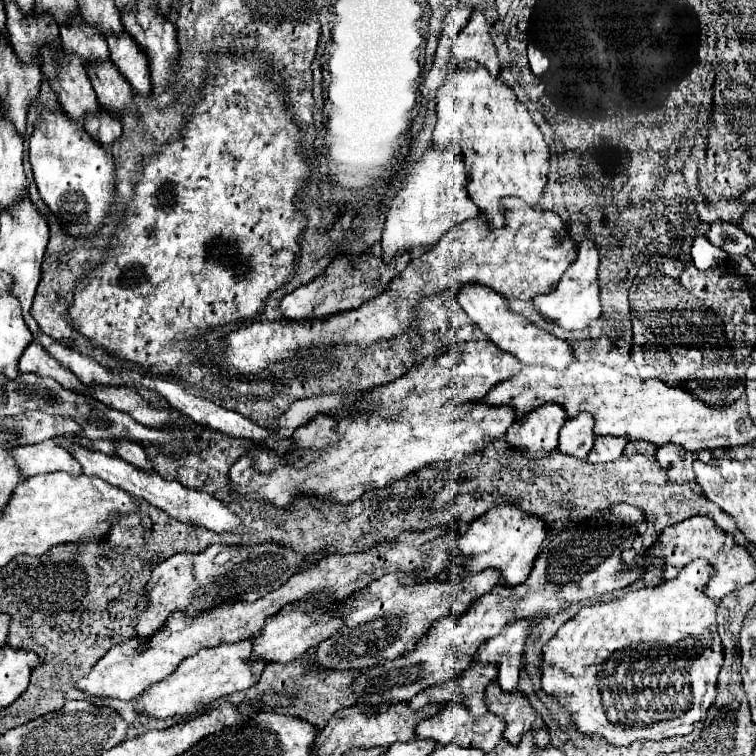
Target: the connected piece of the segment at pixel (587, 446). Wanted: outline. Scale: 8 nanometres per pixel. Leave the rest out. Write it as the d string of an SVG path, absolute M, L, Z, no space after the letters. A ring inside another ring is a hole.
M580 413L578 417L564 423L558 437L558 449L566 455L586 459L594 445L594 419L590 413Z

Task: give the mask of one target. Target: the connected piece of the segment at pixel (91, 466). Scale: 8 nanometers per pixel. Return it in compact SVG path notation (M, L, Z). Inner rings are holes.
M66 435L62 437L62 447L64 449L70 449L72 457L78 459L78 463L82 465L82 471L86 475L94 475L94 477L100 477L102 481L118 487L118 489L124 489L126 493L138 497L138 499L146 499L150 505L166 511L170 517L182 521L182 523L196 523L196 525L204 525L206 529L212 529L216 533L224 533L224 531L234 531L234 529L240 529L242 523L238 521L238 517L228 509L224 507L218 499L212 499L208 493L200 493L200 491L194 491L194 489L188 489L188 487L182 487L178 481L166 481L162 479L158 473L148 473L148 471L142 471L134 465L130 465L128 461L124 461L122 457L110 457L106 453L98 453L98 451L92 451L92 449L86 449L82 445L78 445L74 441L76 435Z

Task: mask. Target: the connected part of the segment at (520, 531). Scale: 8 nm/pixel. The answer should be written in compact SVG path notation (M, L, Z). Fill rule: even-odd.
M514 503L490 507L484 515L474 519L466 535L460 537L460 551L464 555L470 555L470 561L466 563L466 573L482 571L488 567L498 567L502 571L500 583L518 585L526 581L548 531L550 529L544 519L532 513L526 513L522 507Z

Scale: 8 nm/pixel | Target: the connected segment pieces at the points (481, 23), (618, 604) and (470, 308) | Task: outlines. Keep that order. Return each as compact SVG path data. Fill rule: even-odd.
M474 11L472 17L468 19L466 27L454 39L452 57L458 67L466 65L466 61L478 61L492 75L498 75L498 71L500 71L498 55L496 55L496 47L494 47L494 41L490 37L488 29L490 29L490 25L488 25L484 13Z
M694 559L690 565L686 565L676 579L672 581L662 581L656 587L644 587L638 591L626 591L626 593L616 593L614 597L596 601L588 607L582 607L576 617L572 617L568 623L564 623L556 637L550 639L544 645L544 665L542 665L542 687L548 695L552 695L560 705L568 707L572 711L572 719L578 725L582 733L596 733L604 737L612 745L630 745L632 741L646 741L646 739L668 739L674 735L688 735L696 729L702 729L710 707L716 703L716 683L718 683L718 673L722 669L724 661L724 649L716 631L716 609L718 605L706 595L706 585L714 575L714 567L704 561L704 559ZM688 649L700 649L698 655L686 655Z
M466 283L458 291L458 301L460 301L462 309L468 313L468 317L480 325L480 329L486 333L486 337L490 337L500 349L514 353L522 363L548 365L556 371L564 371L564 369L568 369L568 365L572 365L576 361L574 349L568 341L554 337L550 331L530 323L524 315L508 309L504 303L504 297L500 293L496 293L494 289L490 289L486 285L478 285L478 283Z

